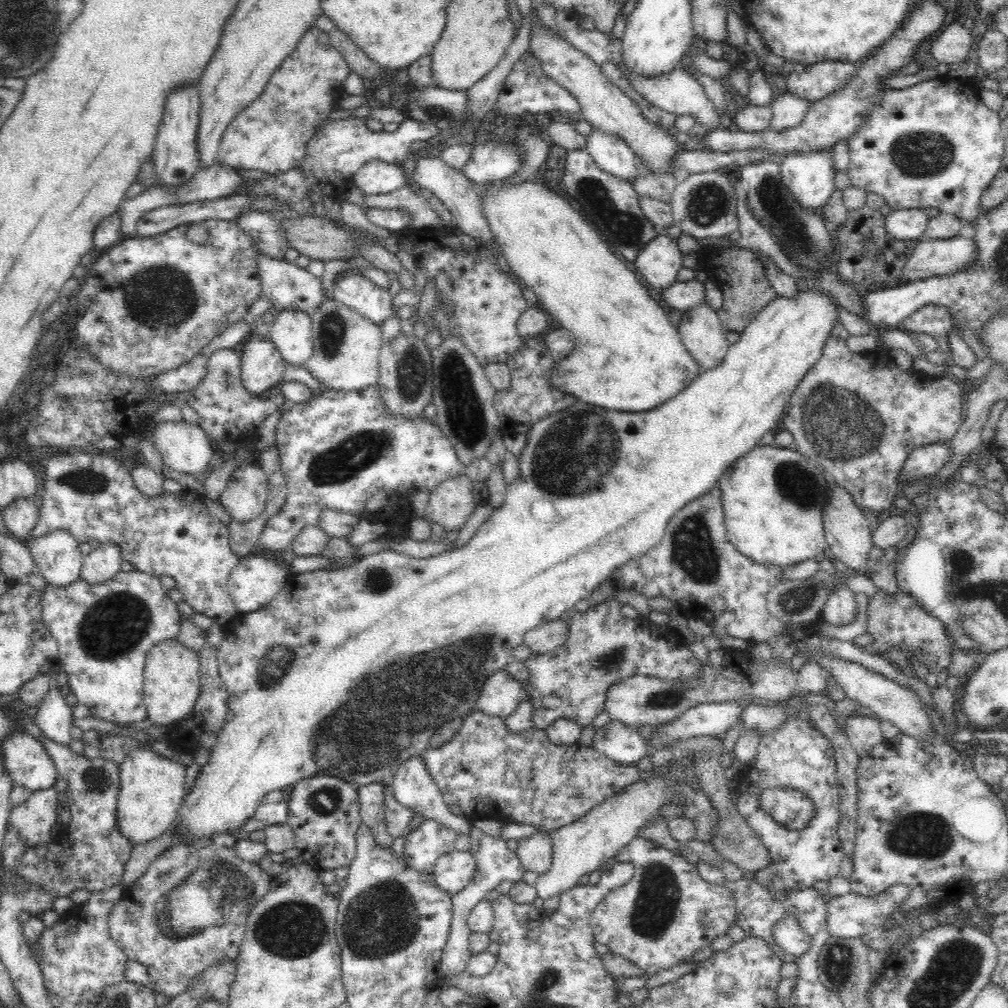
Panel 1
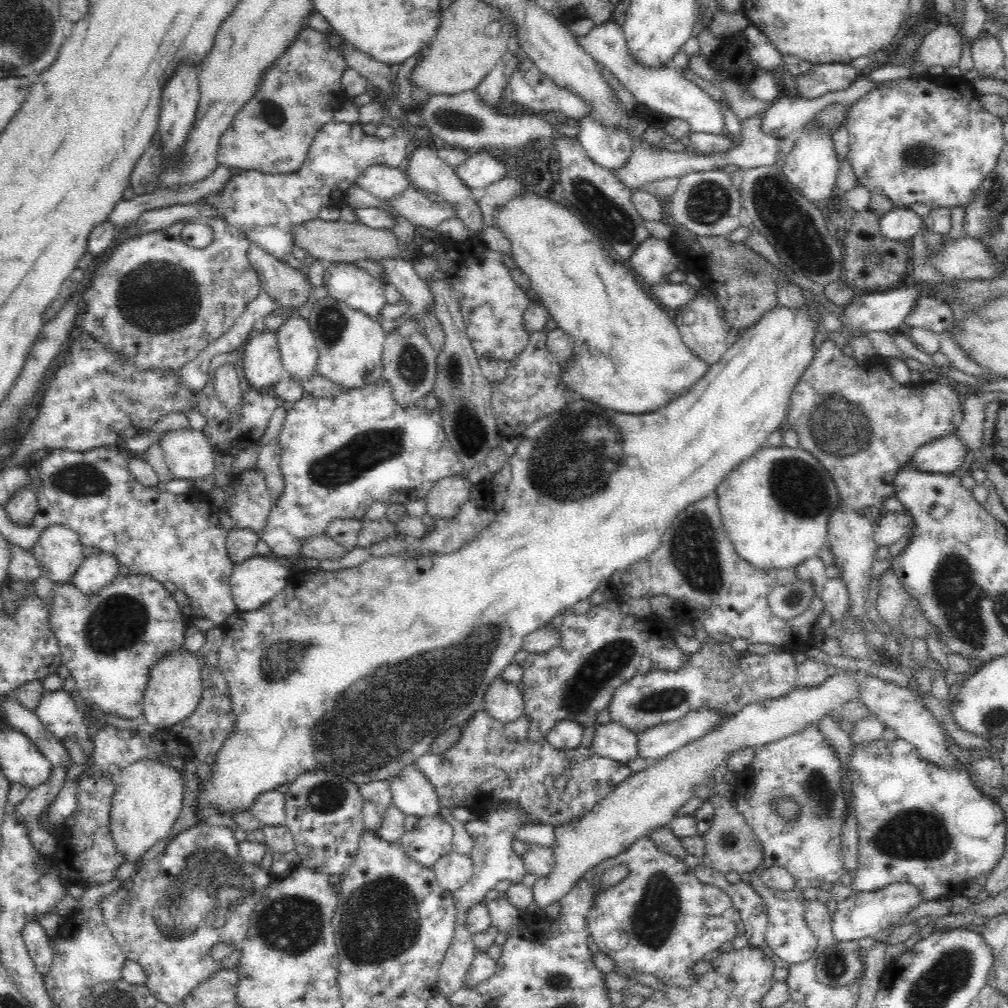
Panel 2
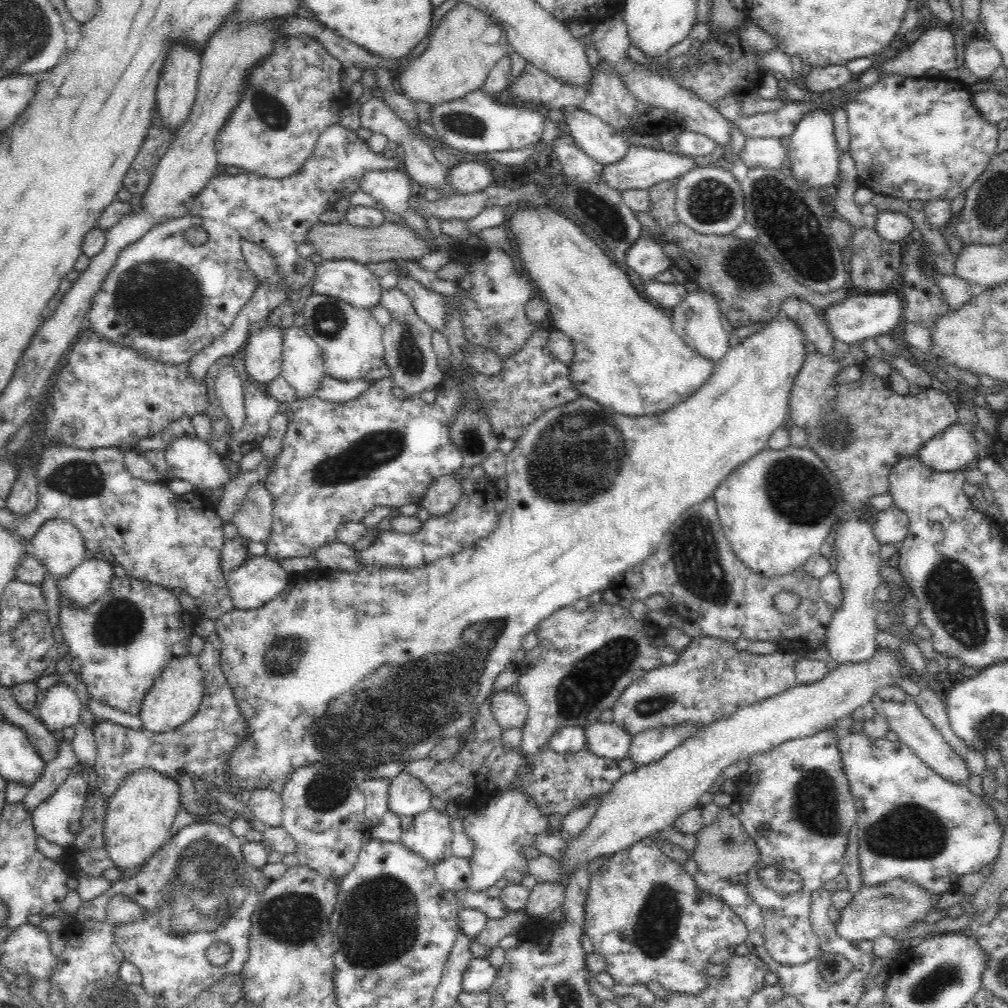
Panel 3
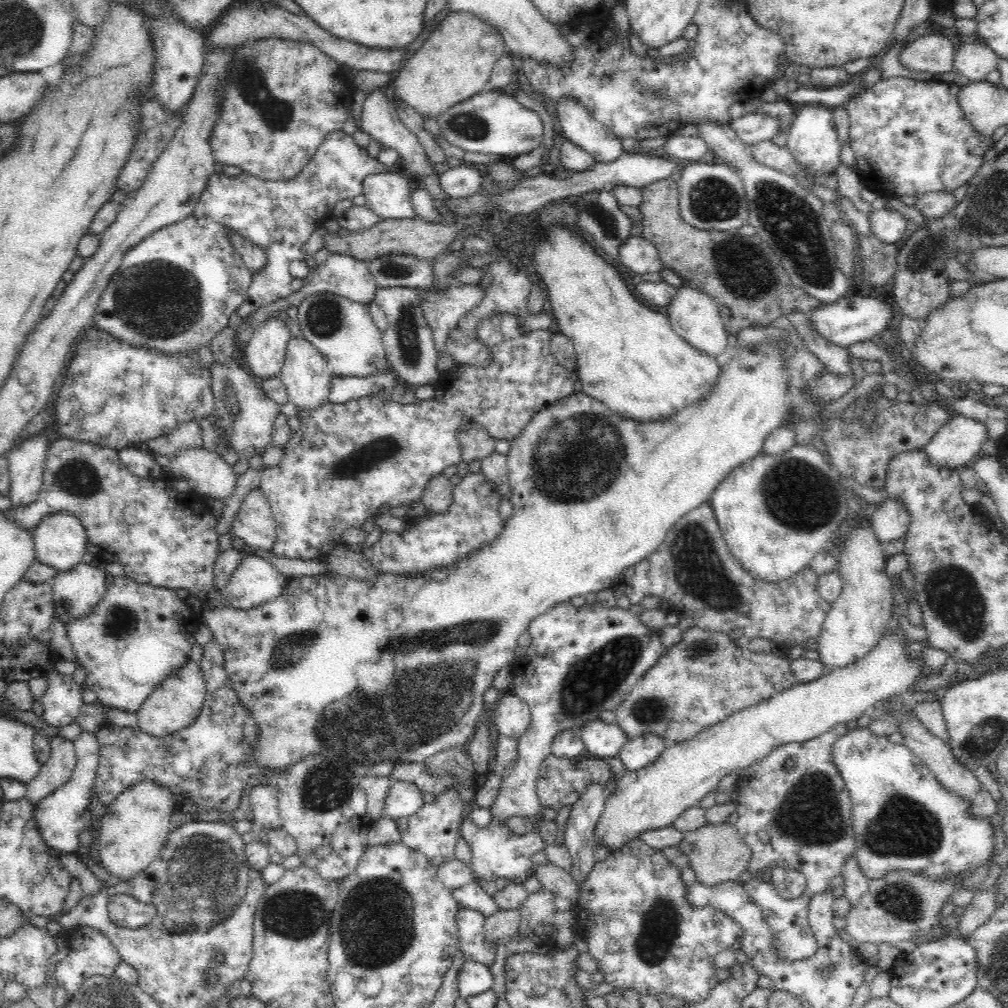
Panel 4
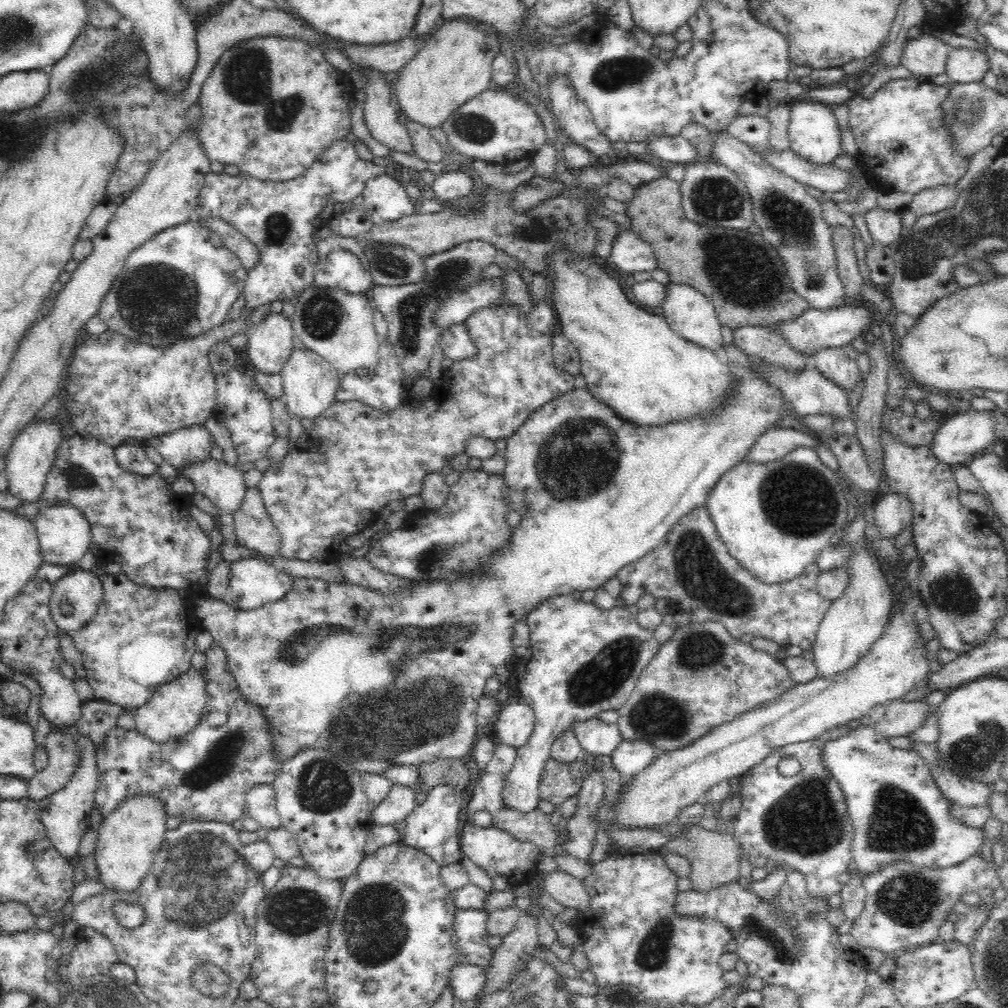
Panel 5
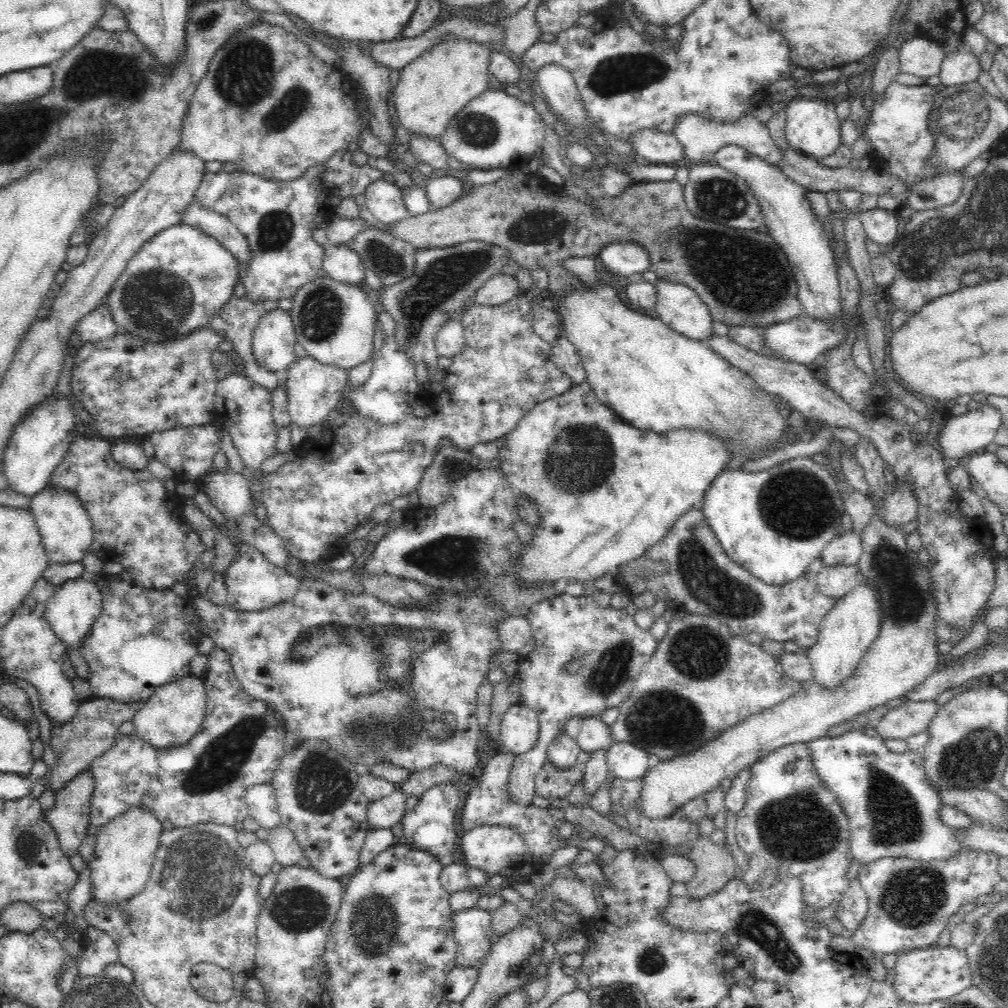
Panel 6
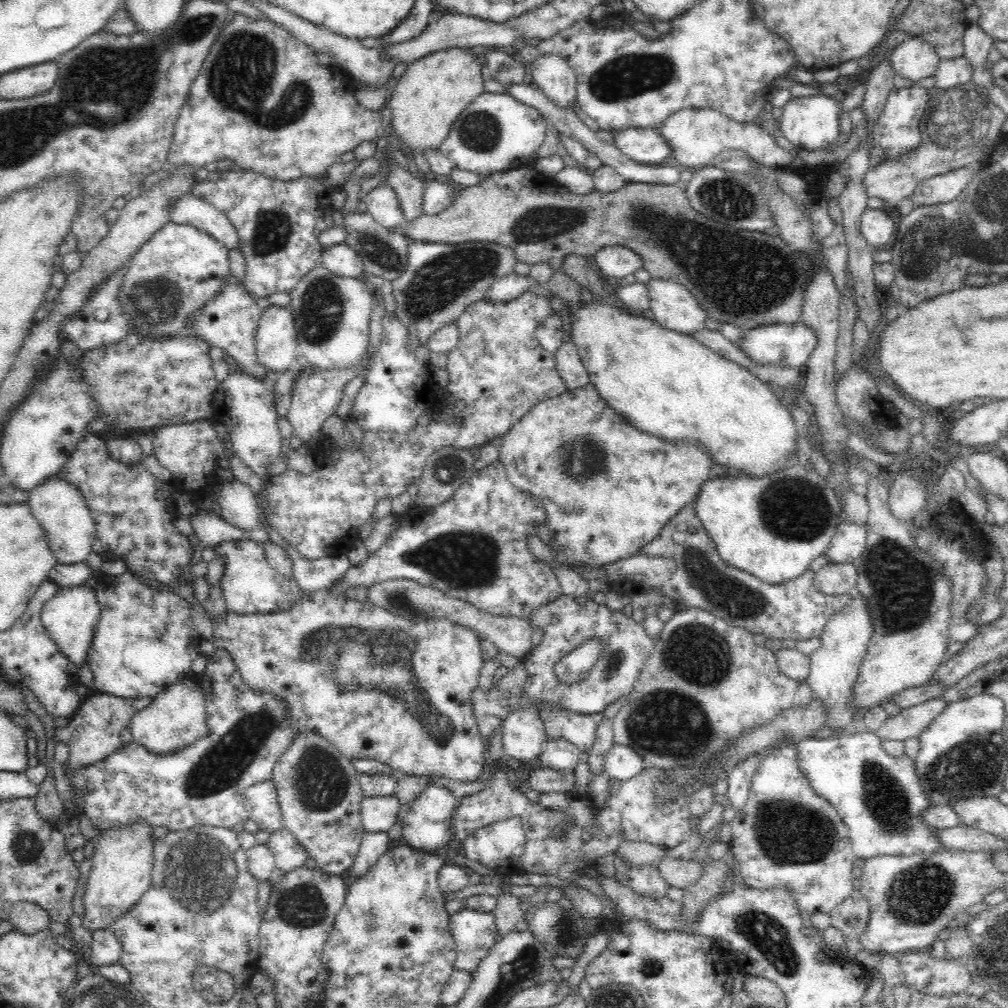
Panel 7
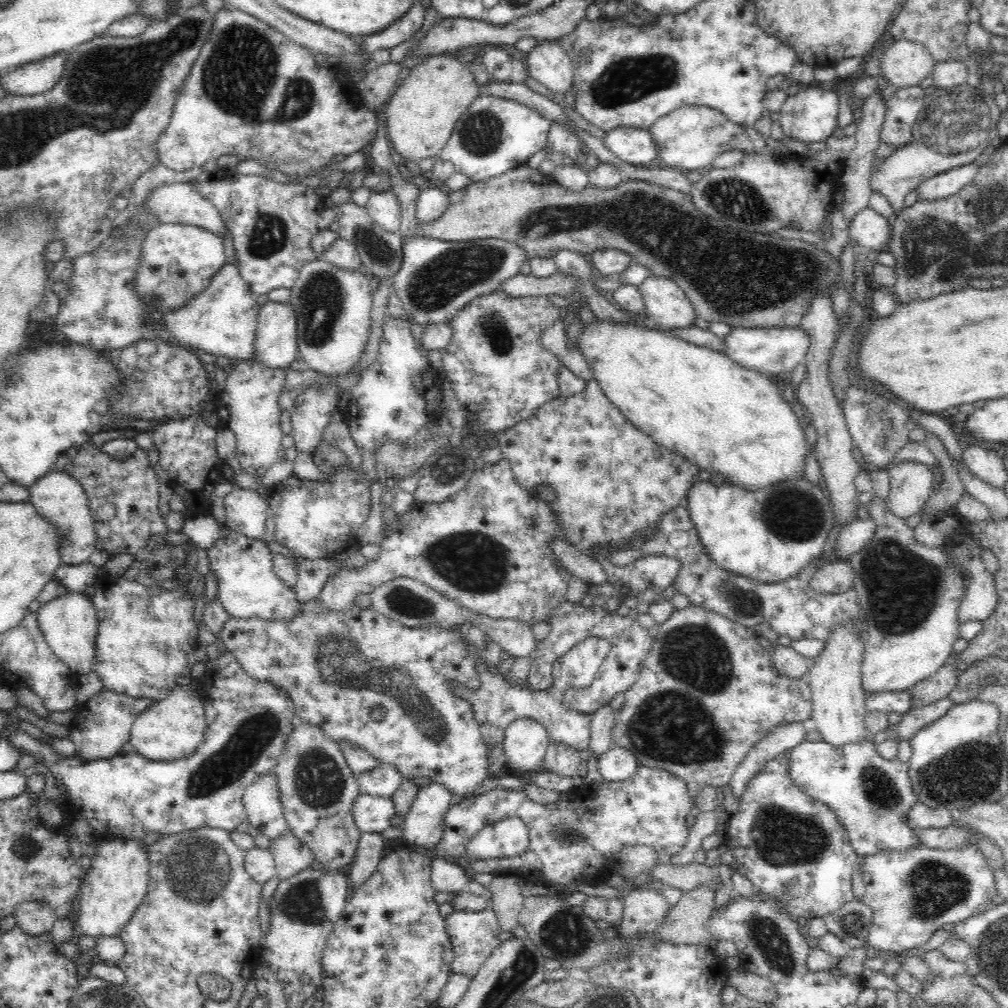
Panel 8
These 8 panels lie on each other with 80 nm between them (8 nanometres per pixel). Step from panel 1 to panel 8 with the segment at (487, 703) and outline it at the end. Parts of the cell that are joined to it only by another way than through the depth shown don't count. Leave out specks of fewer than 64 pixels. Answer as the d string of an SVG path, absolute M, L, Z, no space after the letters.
M532 719L514 720L513 723L510 723L509 728L506 728L505 738L502 742L505 766L512 770L518 770L524 777L542 770L543 758L550 743L548 732L544 729L543 724Z

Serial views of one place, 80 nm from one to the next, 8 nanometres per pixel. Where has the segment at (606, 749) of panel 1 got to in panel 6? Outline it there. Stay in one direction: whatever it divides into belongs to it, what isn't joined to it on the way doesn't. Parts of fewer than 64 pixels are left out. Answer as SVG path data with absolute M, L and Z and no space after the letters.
M574 716L564 722L562 734L574 739L580 750L594 752L598 748L609 748L615 744L611 728L599 716Z

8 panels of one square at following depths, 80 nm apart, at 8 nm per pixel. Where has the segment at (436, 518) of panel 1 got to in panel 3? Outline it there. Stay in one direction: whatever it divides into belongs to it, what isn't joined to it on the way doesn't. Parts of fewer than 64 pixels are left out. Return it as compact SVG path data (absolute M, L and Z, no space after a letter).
M445 475L435 479L421 498L420 506L426 508L430 516L446 515L461 500L461 480L458 476Z

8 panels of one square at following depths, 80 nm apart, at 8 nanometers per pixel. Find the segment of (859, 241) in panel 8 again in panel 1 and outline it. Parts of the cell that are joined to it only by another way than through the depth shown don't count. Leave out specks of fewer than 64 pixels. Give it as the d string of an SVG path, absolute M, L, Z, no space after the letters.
M891 209L885 216L884 229L892 238L912 240L924 237L928 216L922 209Z

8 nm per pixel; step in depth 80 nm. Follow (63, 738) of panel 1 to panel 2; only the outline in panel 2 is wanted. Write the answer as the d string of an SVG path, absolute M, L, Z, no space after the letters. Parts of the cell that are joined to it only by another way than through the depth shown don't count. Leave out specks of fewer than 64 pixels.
M63 688L43 694L34 711L46 731L59 740L70 735L85 756L92 756L94 739L88 735L88 728L84 716L80 713L79 699L75 693Z

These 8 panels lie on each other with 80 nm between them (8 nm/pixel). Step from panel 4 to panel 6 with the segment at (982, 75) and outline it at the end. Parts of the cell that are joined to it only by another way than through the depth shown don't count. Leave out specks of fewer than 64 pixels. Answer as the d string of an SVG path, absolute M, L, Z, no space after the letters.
M954 52L947 54L940 66L938 78L940 85L951 87L976 81L980 72L980 60L974 53Z

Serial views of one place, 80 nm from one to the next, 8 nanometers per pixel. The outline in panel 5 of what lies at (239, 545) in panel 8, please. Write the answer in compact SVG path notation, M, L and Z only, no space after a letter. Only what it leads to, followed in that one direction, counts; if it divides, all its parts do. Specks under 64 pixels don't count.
M246 556L230 563L229 586L223 602L230 608L250 611L266 603L283 600L288 592L292 592L294 581L291 576L278 570L268 558L264 556Z

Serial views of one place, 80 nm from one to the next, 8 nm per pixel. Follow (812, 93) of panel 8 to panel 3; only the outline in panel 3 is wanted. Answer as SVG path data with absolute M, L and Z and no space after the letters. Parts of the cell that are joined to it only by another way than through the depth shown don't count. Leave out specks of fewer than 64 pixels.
M811 111L804 114L802 120L795 124L794 132L788 136L789 162L791 174L796 182L804 182L809 188L834 189L839 176L838 162L841 150L838 148L833 119L829 112Z

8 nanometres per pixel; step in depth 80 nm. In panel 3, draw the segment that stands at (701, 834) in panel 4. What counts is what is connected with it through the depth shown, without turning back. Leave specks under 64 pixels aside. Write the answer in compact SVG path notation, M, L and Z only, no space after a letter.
M724 807L719 812L719 817L711 825L700 828L694 834L694 838L694 850L689 851L689 856L704 875L729 880L729 878L738 877L739 874L746 874L758 860L758 847L750 837L746 836L739 817L733 815L730 807Z

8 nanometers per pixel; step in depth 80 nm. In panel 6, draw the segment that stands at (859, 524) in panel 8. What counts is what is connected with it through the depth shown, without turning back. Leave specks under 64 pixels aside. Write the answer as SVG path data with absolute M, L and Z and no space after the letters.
M850 529L842 535L836 535L821 552L825 565L854 564L862 554L862 532Z

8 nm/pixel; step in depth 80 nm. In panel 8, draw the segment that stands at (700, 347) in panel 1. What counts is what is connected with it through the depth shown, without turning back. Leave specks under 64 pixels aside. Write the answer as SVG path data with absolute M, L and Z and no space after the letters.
M650 274L638 286L643 312L658 326L684 328L694 324L694 308L686 293L673 281Z

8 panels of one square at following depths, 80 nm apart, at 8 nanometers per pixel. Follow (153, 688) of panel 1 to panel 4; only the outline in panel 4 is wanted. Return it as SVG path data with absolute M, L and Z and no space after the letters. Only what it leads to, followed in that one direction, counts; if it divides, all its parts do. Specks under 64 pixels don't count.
M186 661L175 673L170 673L166 680L154 687L146 702L136 712L137 728L153 738L164 739L192 726L202 710L206 691L199 663Z

